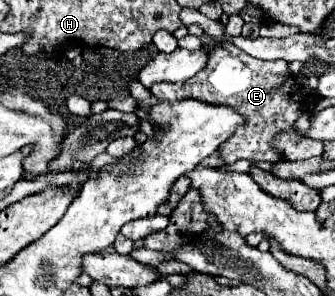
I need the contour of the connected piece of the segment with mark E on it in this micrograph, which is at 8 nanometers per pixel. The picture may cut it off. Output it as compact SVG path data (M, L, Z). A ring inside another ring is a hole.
M223 41L217 47L209 51L209 61L203 71L187 79L185 83L155 83L149 89L159 101L179 101L179 99L197 99L203 103L213 105L227 105L235 109L239 115L243 115L245 125L231 133L231 137L221 143L219 157L225 161L225 165L235 163L237 159L247 159L251 163L267 161L273 163L275 159L281 159L273 149L271 141L275 135L287 131L297 121L303 103L293 101L291 97L299 93L299 87L293 79L293 75L287 69L287 61L261 61L245 51L239 51L233 43Z

